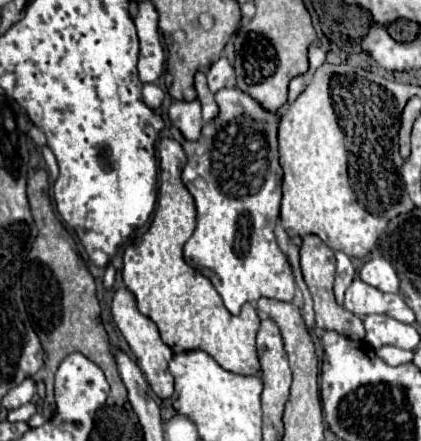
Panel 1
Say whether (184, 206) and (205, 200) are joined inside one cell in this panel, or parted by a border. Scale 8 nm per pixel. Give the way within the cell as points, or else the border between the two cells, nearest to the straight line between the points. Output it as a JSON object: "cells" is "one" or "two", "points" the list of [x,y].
{"cells":"two","points":[[186,165],[183,168],[181,178],[186,189],[194,198],[197,215],[194,234],[186,241],[184,246]]}

